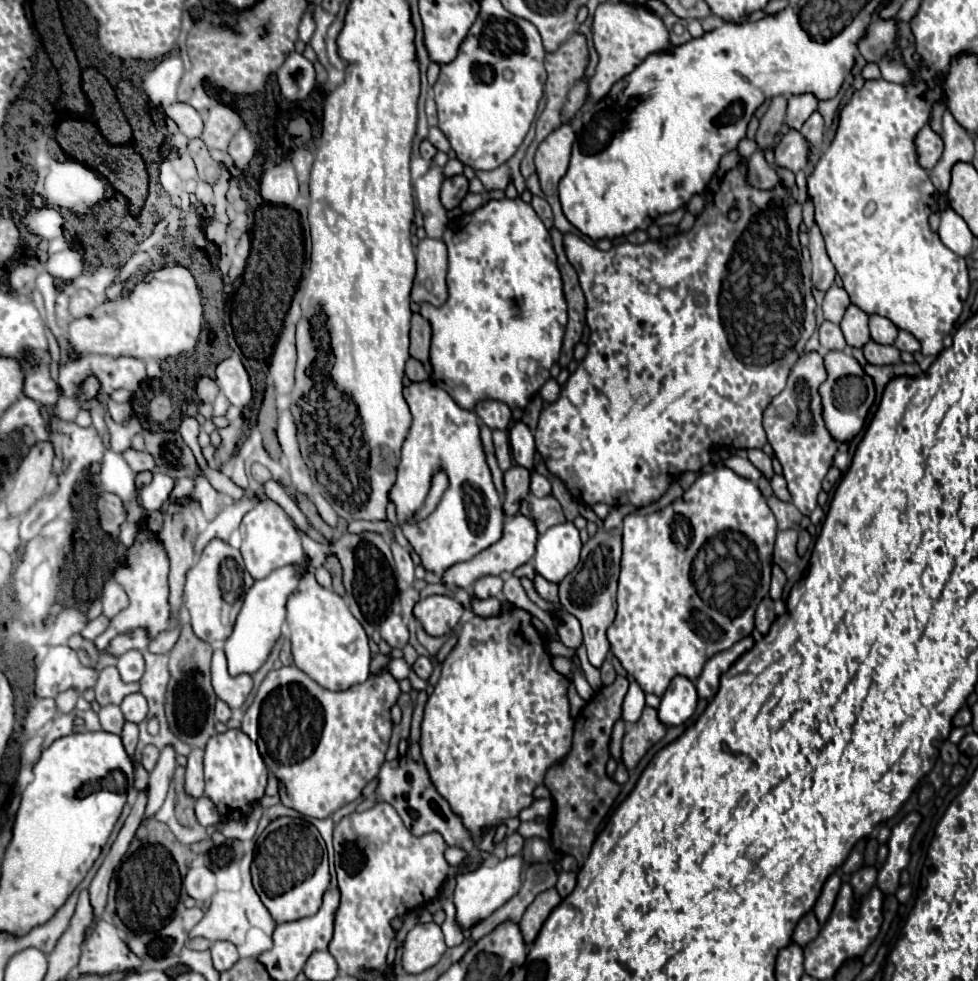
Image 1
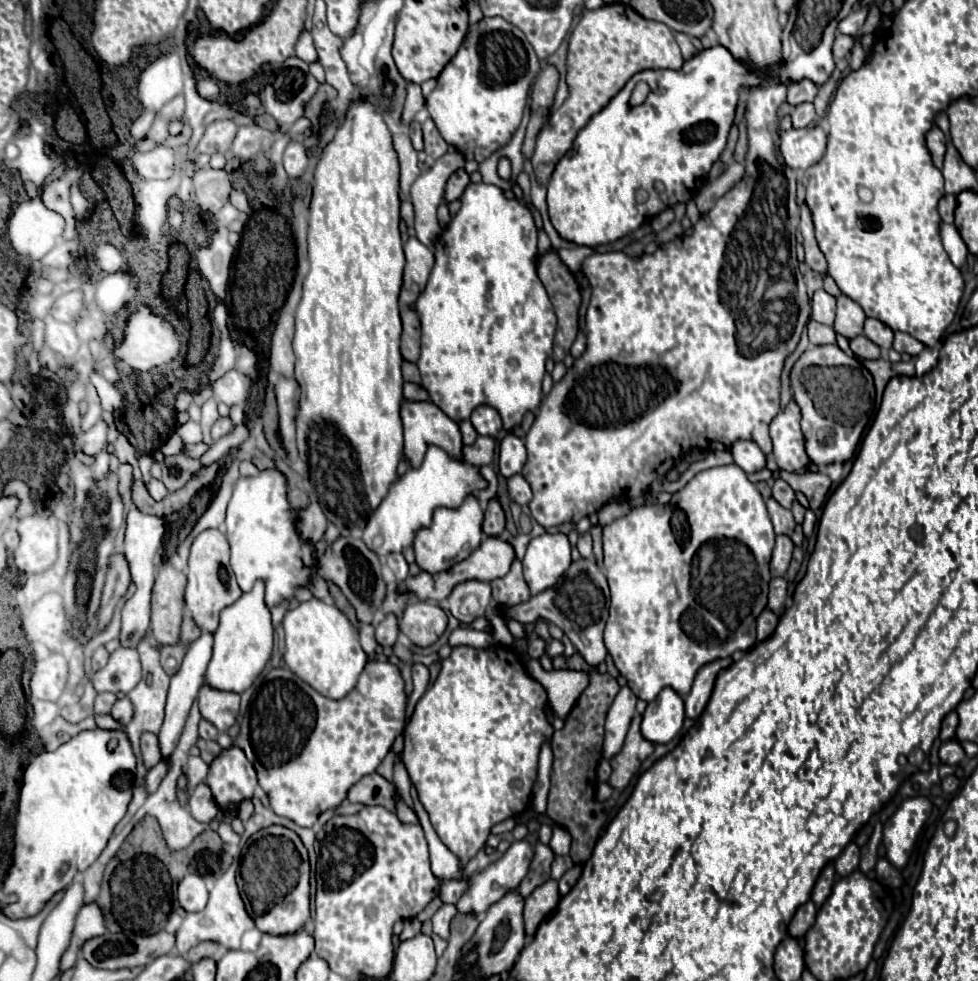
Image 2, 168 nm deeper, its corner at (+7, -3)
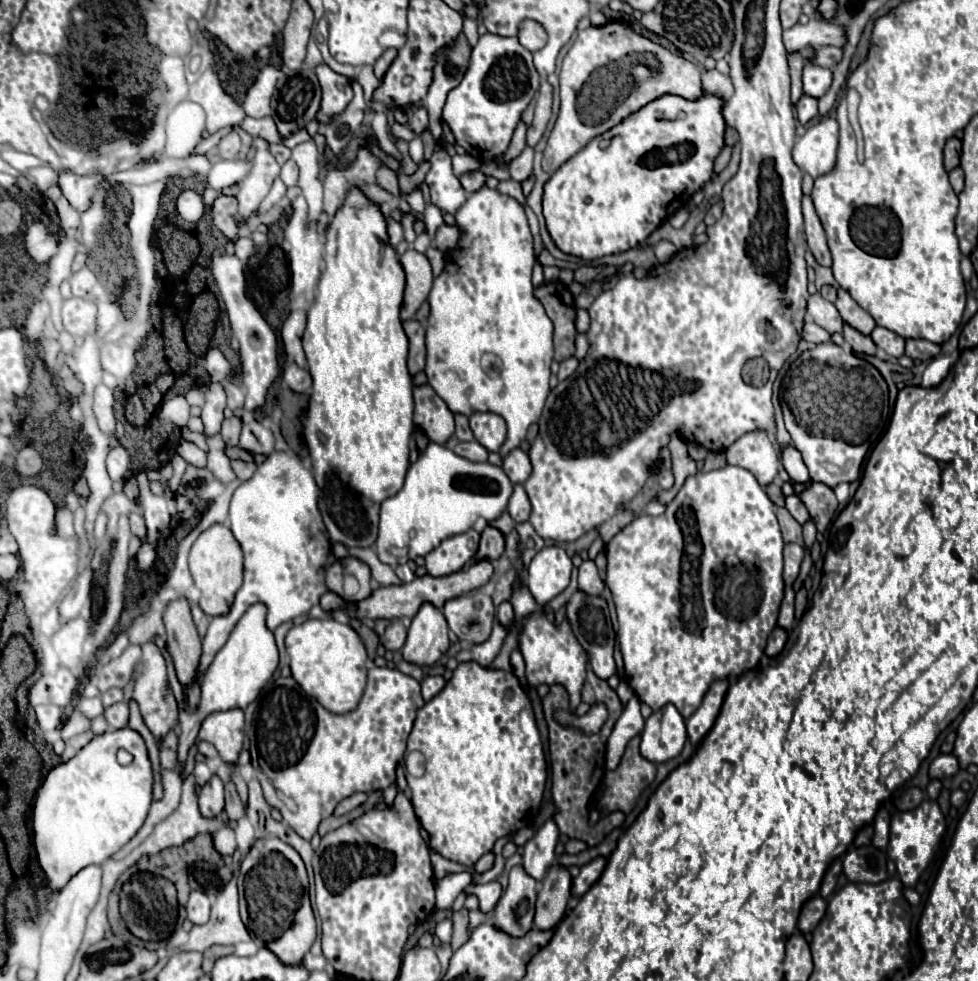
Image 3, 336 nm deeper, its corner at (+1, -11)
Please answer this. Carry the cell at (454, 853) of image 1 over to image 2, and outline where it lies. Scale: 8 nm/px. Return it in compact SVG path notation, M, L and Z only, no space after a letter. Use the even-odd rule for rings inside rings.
M455 646L453 652L451 652L451 656L441 662L441 672L439 672L435 684L417 702L415 712L413 712L413 716L411 716L411 720L409 720L407 728L405 728L403 762L405 762L405 768L409 772L409 776L411 776L411 782L417 788L419 800L421 800L421 804L425 806L425 810L427 810L427 814L431 818L431 824L433 824L437 836L463 862L463 868L485 846L485 840L487 840L491 828L497 822L521 814L525 810L525 806L529 804L531 788L533 788L533 782L537 778L537 762L539 762L541 746L545 742L551 742L551 736L553 736L553 726L549 722L549 716L545 714L545 706L547 704L549 704L549 698L547 698L545 688L527 674L527 670L525 670L519 654L512 649L502 646L486 649L471 648L471 646Z

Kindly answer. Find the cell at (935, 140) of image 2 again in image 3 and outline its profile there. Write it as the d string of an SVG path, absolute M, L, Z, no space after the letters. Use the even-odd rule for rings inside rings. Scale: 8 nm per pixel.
M951 138L945 144L945 170L953 170L959 166L959 158L961 158L961 140L959 138Z

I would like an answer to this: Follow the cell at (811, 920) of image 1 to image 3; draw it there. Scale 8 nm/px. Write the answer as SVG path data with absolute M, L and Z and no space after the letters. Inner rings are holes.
M819 894L813 896L813 898L809 898L809 900L805 902L805 908L801 910L801 916L799 916L799 930L801 930L803 934L811 932L811 930L819 924L819 920L823 918L825 908L827 908L827 900L821 898Z

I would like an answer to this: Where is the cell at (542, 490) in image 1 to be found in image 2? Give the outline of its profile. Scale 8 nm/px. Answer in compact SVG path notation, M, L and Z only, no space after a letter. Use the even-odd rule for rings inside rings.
M521 474L511 476L511 478L507 480L507 488L509 488L511 500L515 500L517 504L523 506L523 504L529 504L529 502L531 502L531 496L533 496L531 486L527 484L527 480L525 480Z

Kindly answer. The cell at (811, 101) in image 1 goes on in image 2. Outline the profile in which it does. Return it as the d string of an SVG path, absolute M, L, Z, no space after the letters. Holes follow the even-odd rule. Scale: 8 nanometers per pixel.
M809 80L793 82L793 84L789 84L789 90L787 90L787 104L795 108L803 102L813 102L815 96L817 96L817 86L813 82L809 82Z

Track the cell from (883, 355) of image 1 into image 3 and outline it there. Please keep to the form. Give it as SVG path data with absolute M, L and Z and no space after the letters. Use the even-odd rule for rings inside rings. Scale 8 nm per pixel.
M843 324L843 336L857 354L875 354L875 344L871 336L865 336L855 328L849 328L849 324Z

